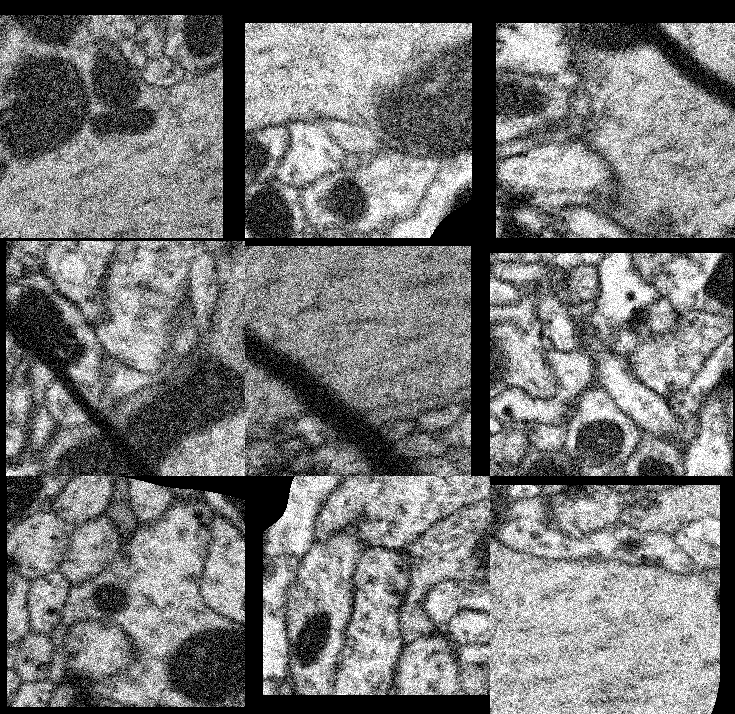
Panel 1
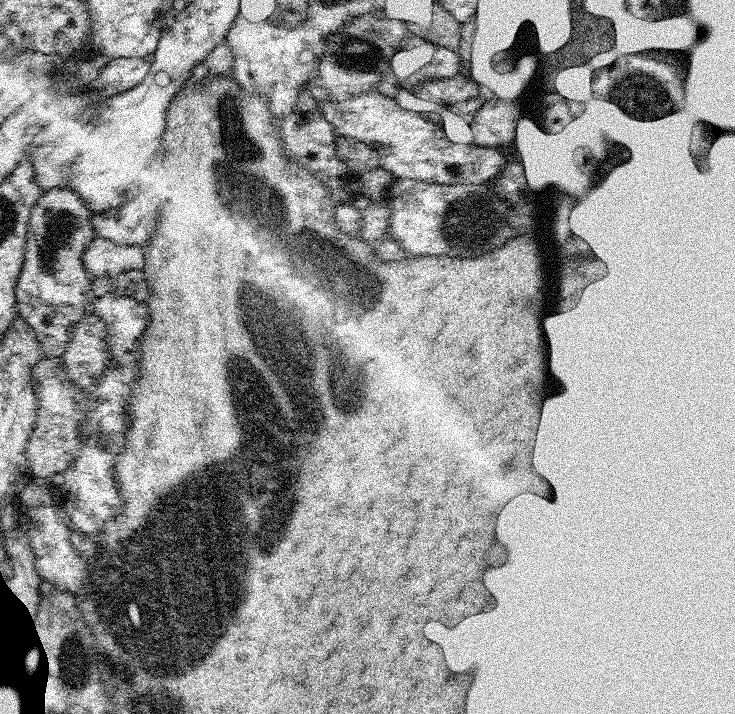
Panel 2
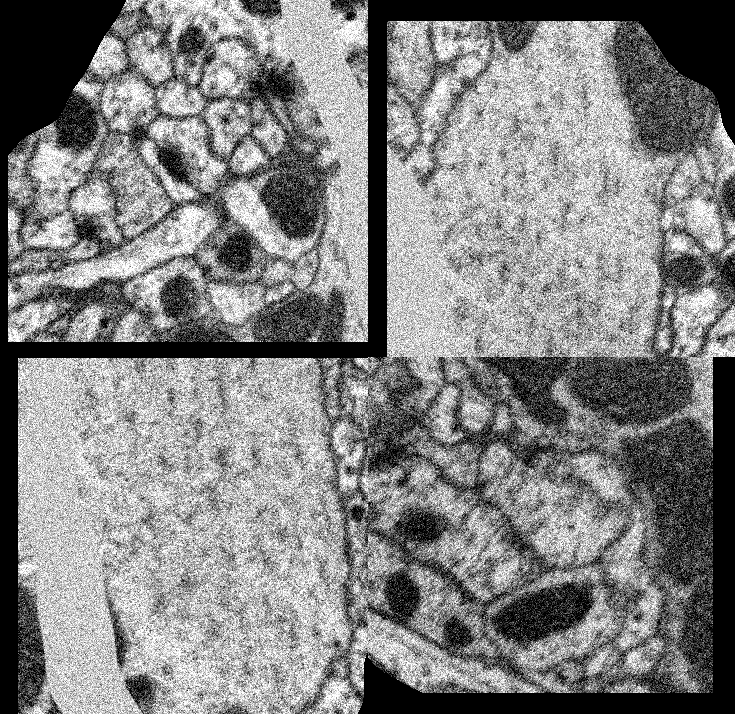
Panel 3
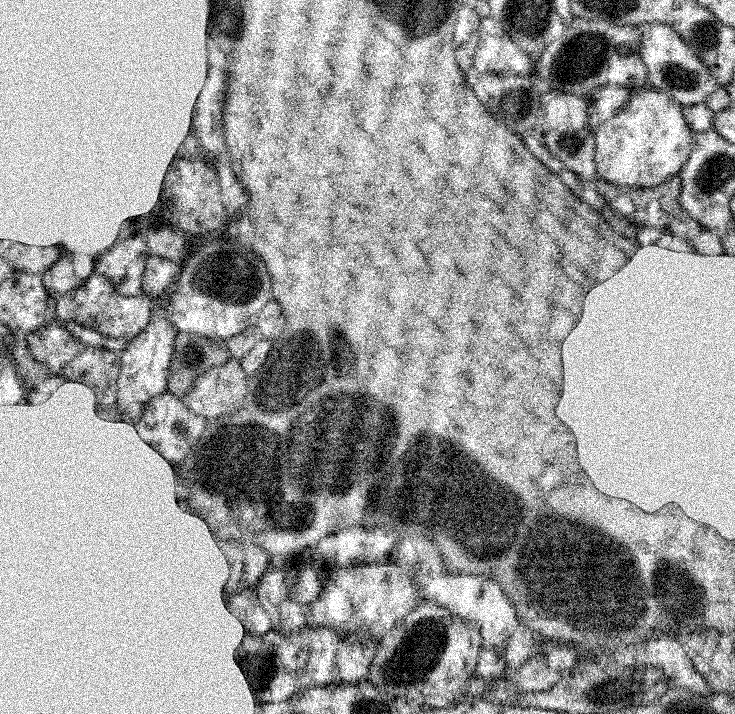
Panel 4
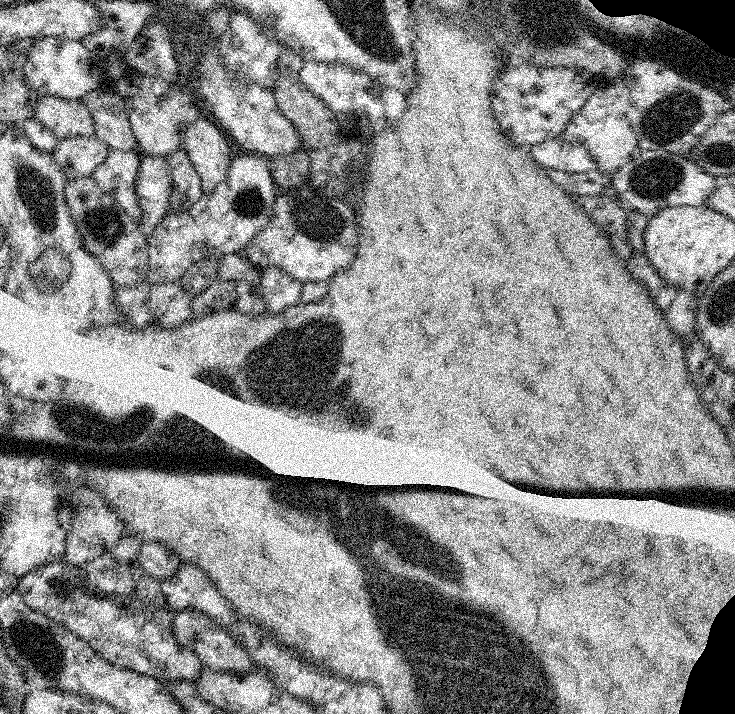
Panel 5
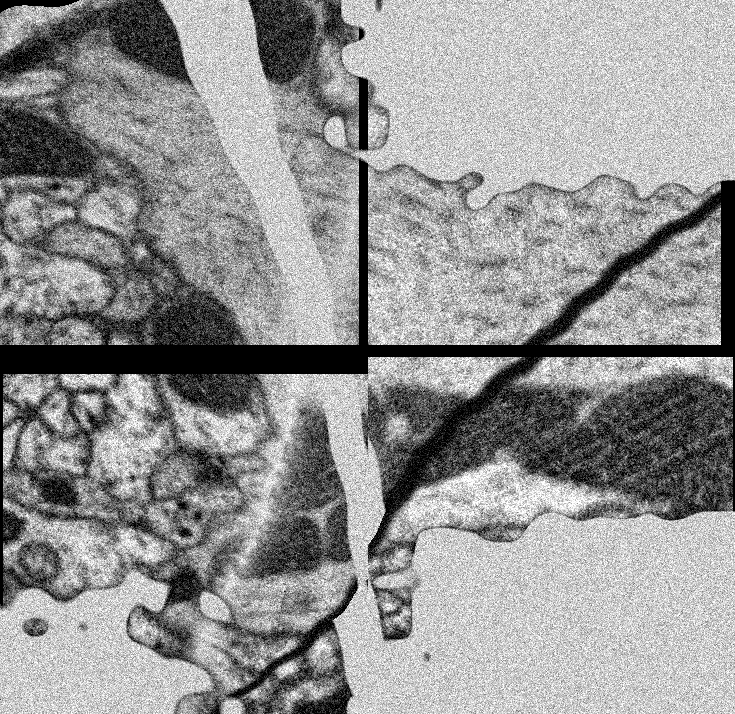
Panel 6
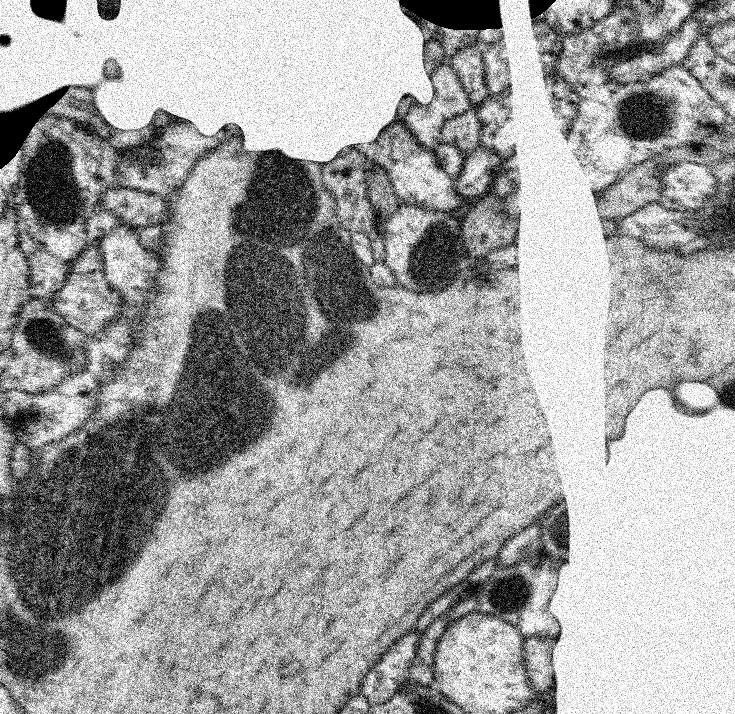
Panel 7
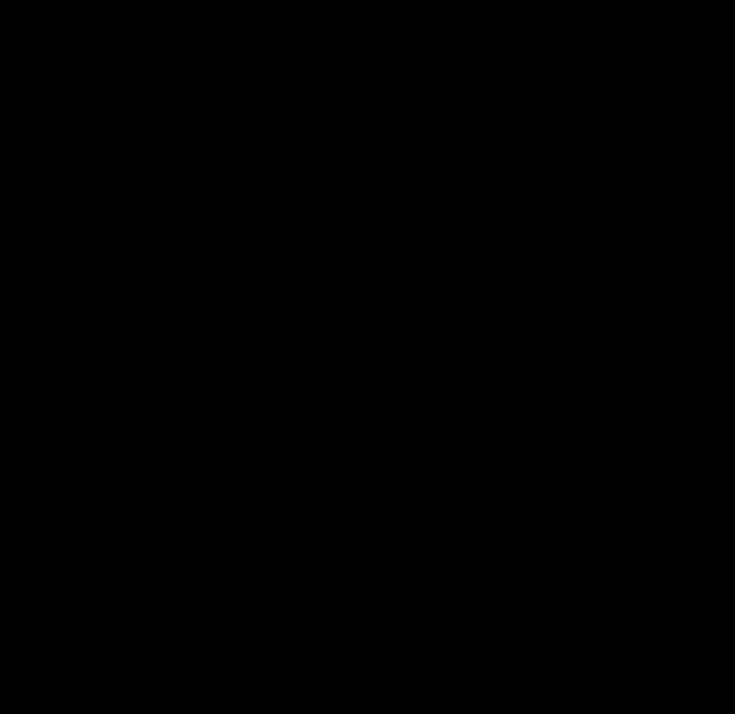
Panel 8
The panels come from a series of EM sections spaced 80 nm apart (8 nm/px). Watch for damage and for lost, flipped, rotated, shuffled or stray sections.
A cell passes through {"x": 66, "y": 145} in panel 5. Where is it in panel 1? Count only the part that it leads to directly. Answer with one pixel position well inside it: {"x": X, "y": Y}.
{"x": 47, "y": 596}

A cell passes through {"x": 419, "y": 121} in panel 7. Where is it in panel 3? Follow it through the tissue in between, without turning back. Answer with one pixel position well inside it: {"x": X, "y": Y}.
{"x": 186, "y": 146}

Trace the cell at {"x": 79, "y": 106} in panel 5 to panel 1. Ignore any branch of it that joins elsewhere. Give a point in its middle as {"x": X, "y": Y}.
{"x": 84, "y": 497}

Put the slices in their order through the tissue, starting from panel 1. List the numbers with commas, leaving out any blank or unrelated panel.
1, 3, 4, 7, 6, 2, 5

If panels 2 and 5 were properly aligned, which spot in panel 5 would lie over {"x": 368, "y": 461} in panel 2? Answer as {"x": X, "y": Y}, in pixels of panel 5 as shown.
{"x": 431, "y": 426}

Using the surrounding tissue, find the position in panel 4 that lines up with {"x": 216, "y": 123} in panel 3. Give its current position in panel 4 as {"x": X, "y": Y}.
{"x": 122, "y": 267}

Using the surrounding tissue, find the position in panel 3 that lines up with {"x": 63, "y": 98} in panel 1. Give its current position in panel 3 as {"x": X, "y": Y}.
{"x": 637, "y": 359}

